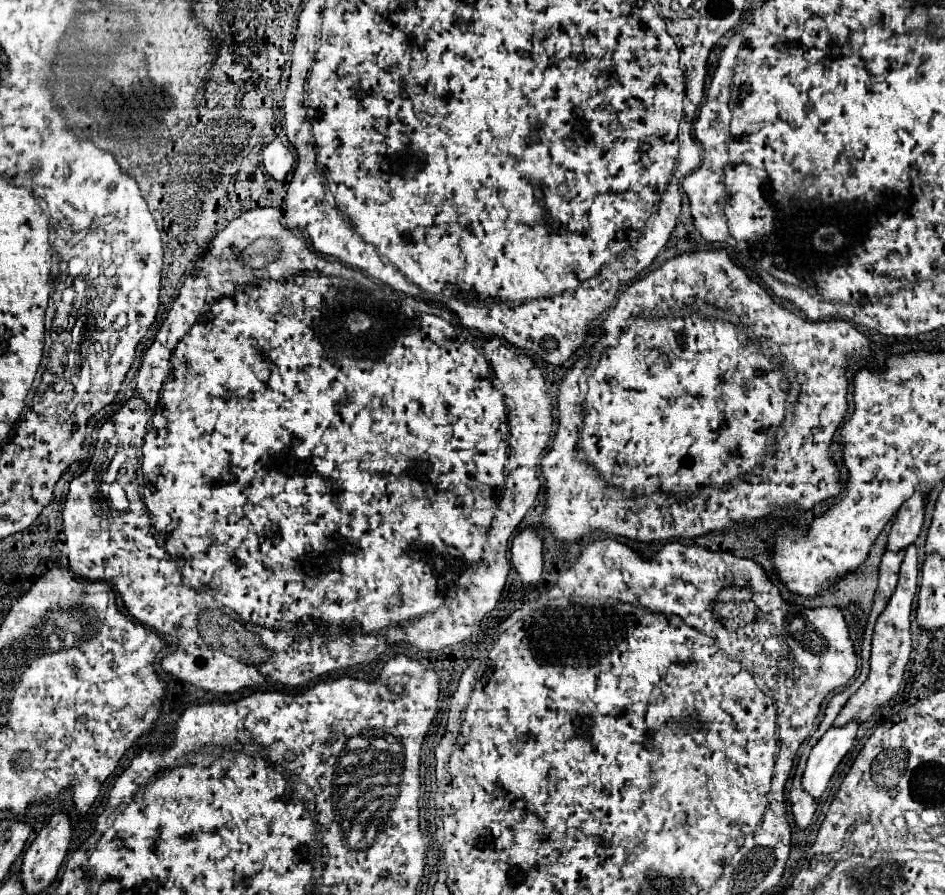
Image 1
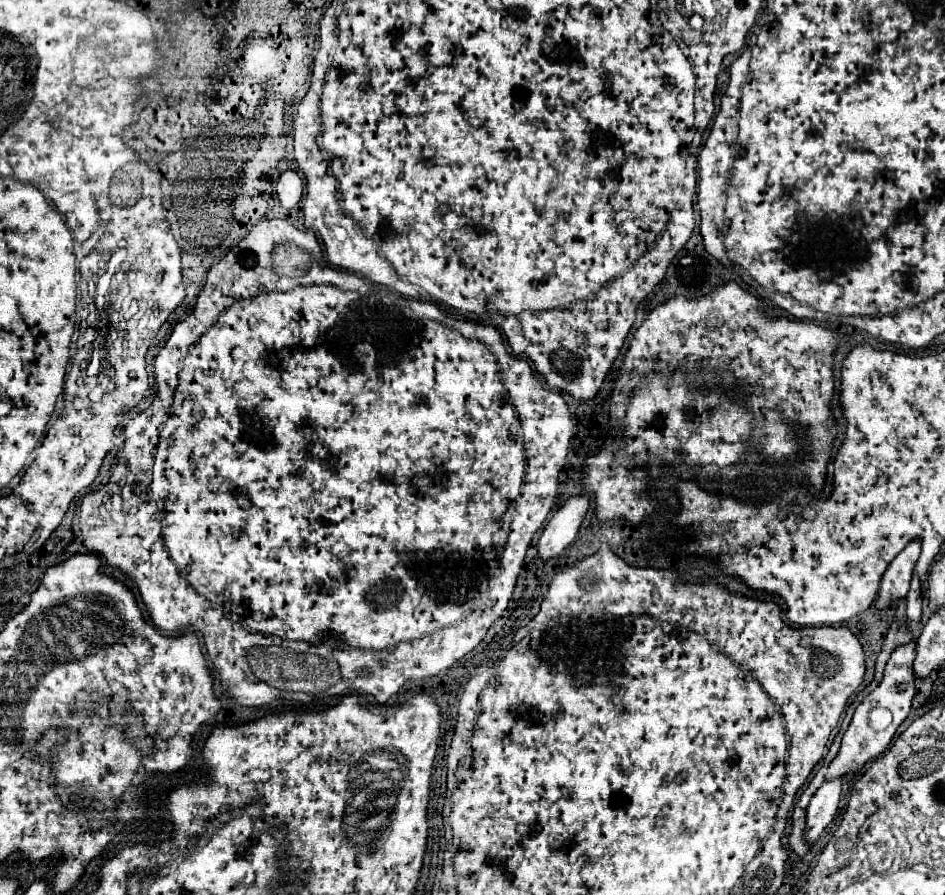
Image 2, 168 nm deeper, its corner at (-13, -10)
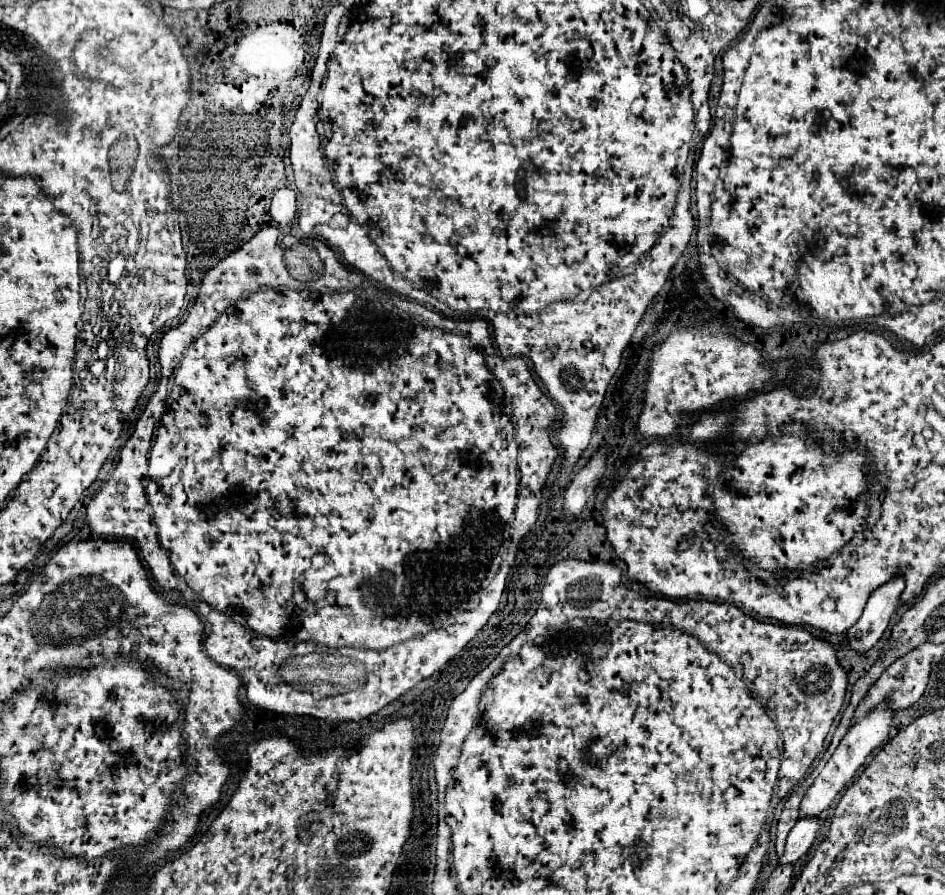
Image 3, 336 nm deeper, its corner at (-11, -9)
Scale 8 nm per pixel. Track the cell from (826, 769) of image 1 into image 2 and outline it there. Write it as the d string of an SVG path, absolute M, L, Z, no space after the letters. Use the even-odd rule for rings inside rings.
M827 780L811 798L807 806L807 824L805 824L805 834L803 834L809 846L817 842L821 832L833 820L839 806L839 798L841 798L841 784L843 780Z

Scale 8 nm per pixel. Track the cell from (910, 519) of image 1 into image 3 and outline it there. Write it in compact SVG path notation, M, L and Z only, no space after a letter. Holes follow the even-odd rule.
M897 573L891 581L887 581L877 591L871 593L861 619L847 631L849 645L855 651L863 653L881 639L883 631L889 625L891 615L899 605L899 595L903 593L903 589L905 589L903 575Z

